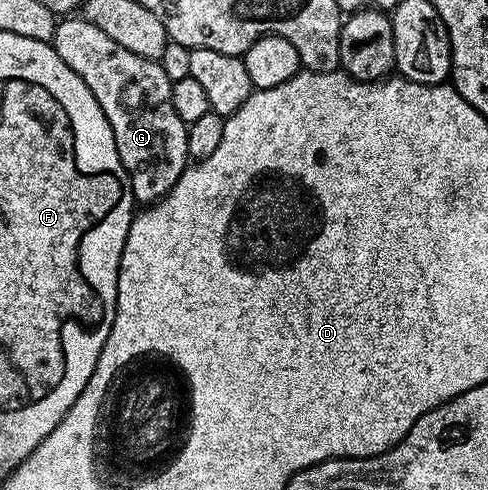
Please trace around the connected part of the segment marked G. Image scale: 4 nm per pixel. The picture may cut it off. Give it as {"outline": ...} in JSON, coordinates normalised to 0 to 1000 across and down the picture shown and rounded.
{"outline":[[[164,35],[127,37],[105,94],[141,139],[162,149],[195,206],[203,206],[227,255],[236,304],[244,304],[244,329],[252,329],[275,408],[311,418],[332,406],[389,331],[383,253],[350,214],[355,171],[336,135],[324,122],[281,114],[252,92],[236,92],[219,67],[203,67],[195,51]]]}

